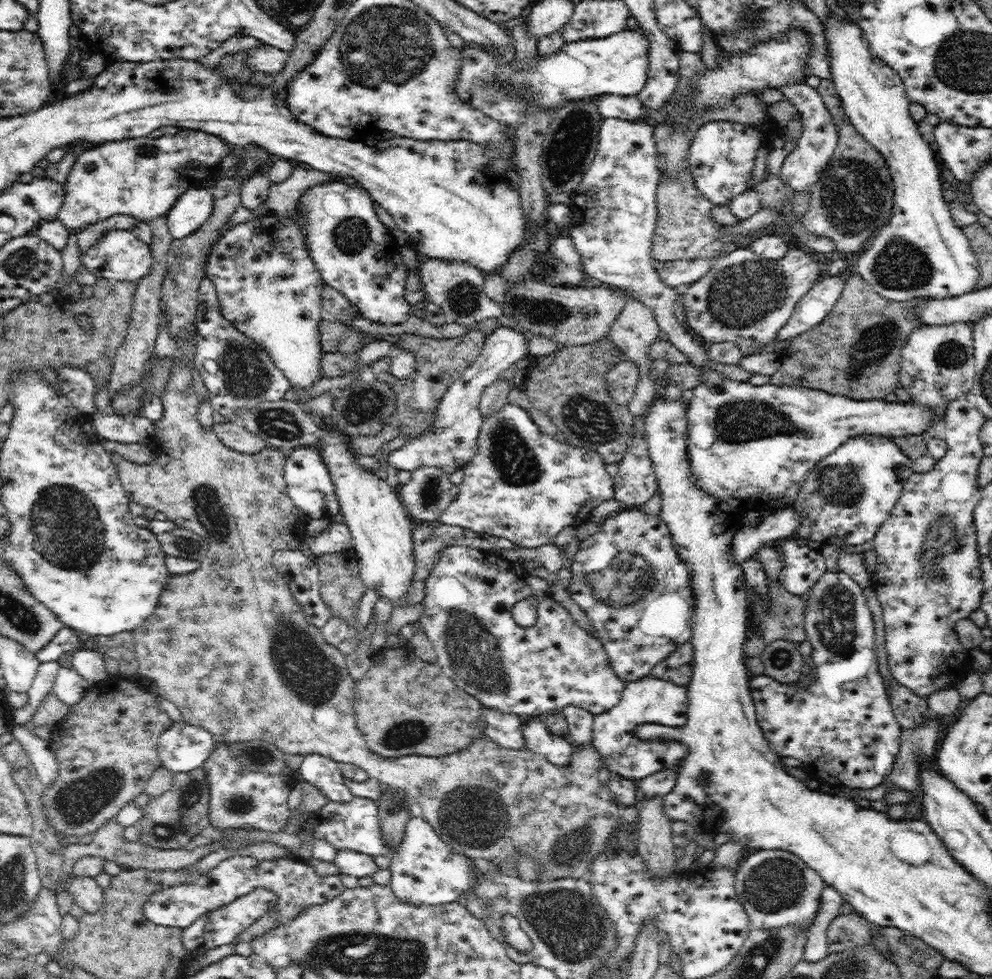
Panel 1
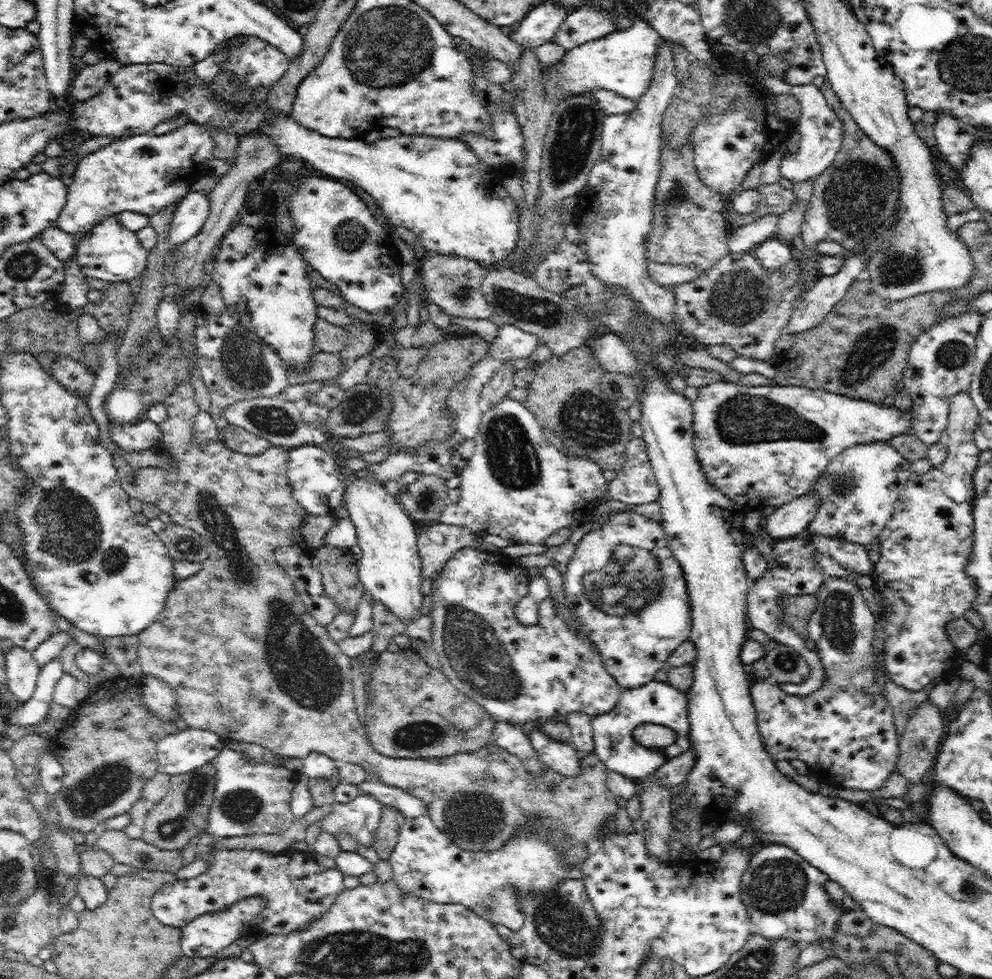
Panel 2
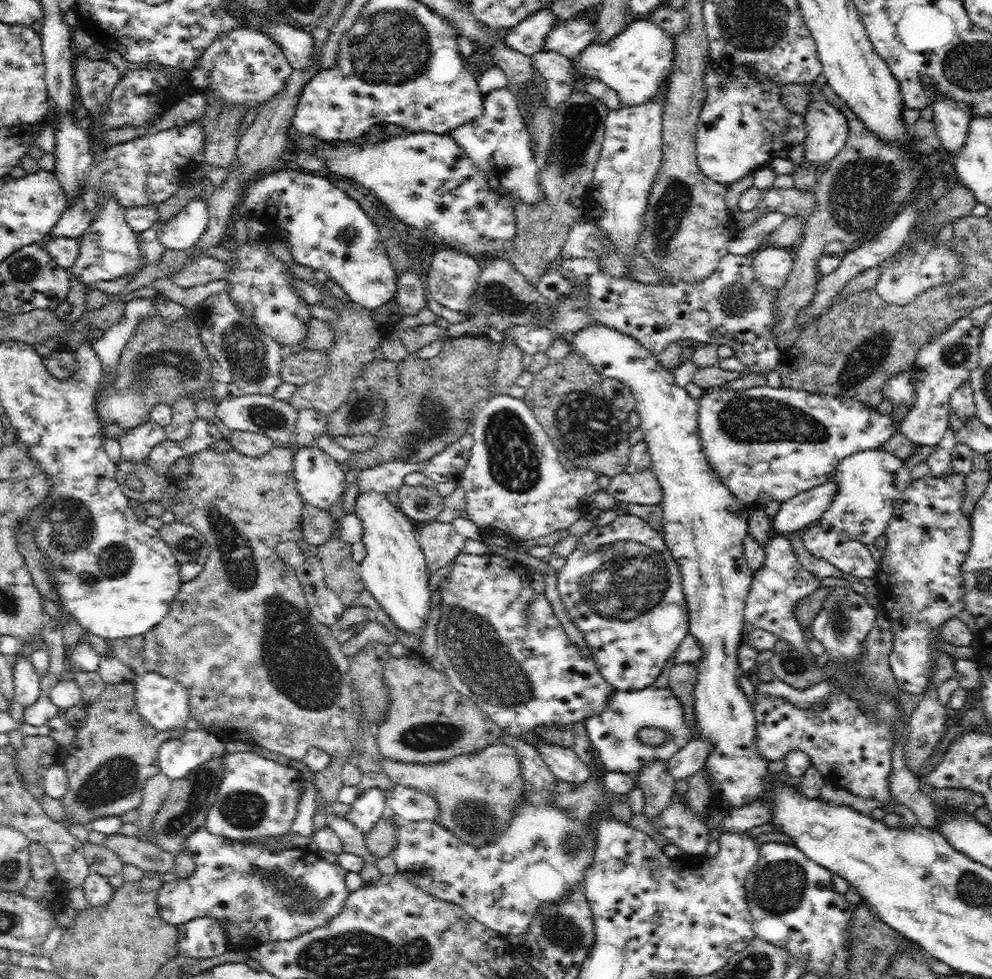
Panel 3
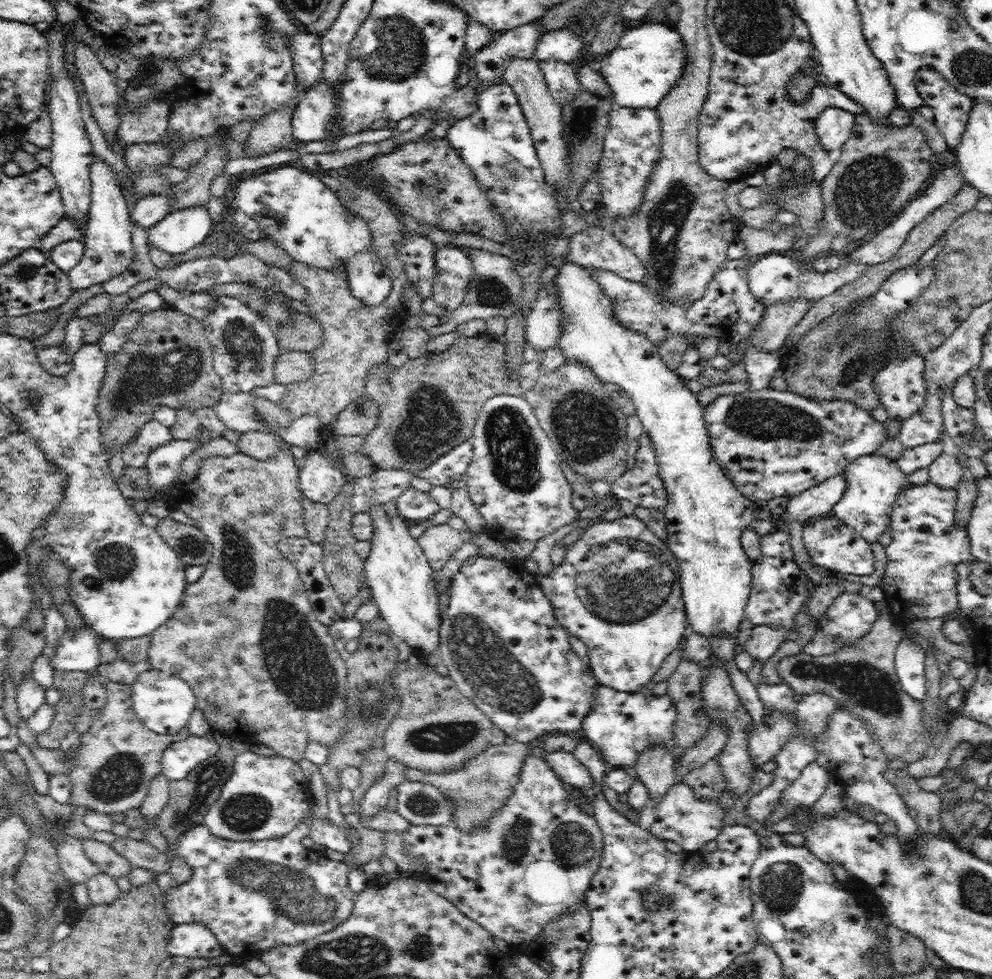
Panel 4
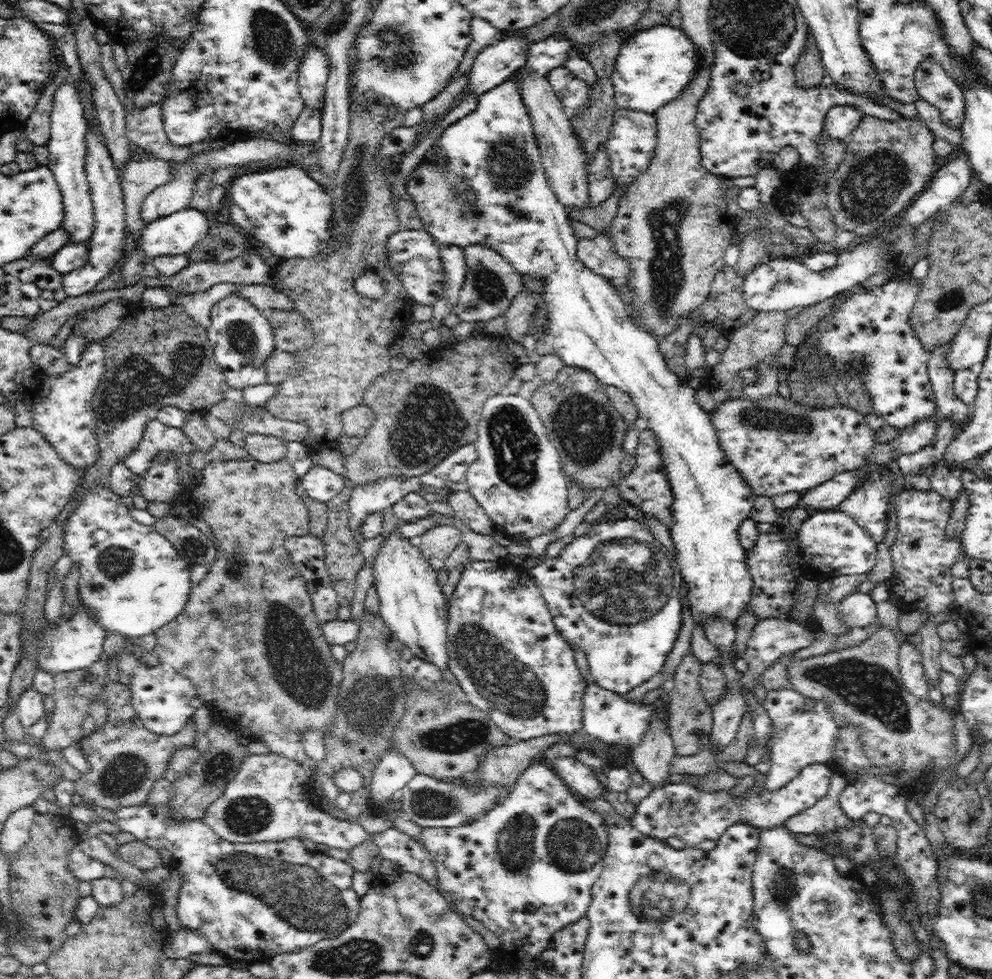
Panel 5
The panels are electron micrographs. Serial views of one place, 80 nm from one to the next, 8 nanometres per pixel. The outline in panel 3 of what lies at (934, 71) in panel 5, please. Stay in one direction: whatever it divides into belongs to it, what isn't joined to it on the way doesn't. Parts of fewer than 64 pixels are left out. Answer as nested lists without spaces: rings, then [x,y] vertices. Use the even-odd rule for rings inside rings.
[[[936,98],[933,108],[933,123],[936,134],[945,148],[953,158],[964,146],[969,122],[972,120],[972,109],[970,105],[962,101],[954,102],[952,99]]]

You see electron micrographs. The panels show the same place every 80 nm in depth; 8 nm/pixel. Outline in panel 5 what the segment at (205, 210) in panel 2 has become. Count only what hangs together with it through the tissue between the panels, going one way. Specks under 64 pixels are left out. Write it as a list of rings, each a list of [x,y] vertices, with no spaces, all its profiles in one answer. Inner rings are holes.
[[[184,208],[146,225],[139,248],[152,259],[156,256],[187,255],[204,238],[213,223],[212,214],[195,208]]]

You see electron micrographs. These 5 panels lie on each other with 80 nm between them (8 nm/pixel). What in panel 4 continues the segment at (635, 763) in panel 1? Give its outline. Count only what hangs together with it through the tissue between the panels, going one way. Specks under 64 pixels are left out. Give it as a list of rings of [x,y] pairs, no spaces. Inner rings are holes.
[[[598,685],[591,711],[583,719],[581,728],[585,738],[602,754],[606,764],[615,768],[634,766],[640,752],[650,745],[673,750],[674,721],[676,707],[665,695],[651,695],[650,692],[618,692],[614,688]]]

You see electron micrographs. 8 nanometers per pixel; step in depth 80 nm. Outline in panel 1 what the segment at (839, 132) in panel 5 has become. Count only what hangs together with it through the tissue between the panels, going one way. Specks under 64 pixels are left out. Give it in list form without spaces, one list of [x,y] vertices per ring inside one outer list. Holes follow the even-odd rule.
[[[806,82],[786,85],[777,88],[785,98],[792,101],[798,109],[799,116],[803,126],[803,132],[796,141],[796,148],[788,153],[781,166],[779,176],[787,184],[788,188],[792,188],[792,192],[811,192],[816,186],[817,180],[821,177],[824,167],[838,144],[838,129],[836,123],[832,120],[832,115],[824,105],[824,99],[818,92],[817,88],[810,87]]]

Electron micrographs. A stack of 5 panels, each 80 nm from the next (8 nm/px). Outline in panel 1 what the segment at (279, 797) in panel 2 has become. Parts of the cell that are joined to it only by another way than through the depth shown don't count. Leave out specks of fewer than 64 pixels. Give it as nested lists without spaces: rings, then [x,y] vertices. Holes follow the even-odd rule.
[[[218,742],[215,743],[212,754],[208,756],[208,760],[202,764],[202,767],[207,772],[206,779],[210,785],[209,819],[217,830],[230,830],[230,828],[231,830],[252,830],[255,828],[266,832],[280,832],[287,829],[288,818],[291,816],[287,800],[297,783],[295,776],[288,768],[278,774],[250,771],[236,761],[236,757],[230,753],[225,743]]]

